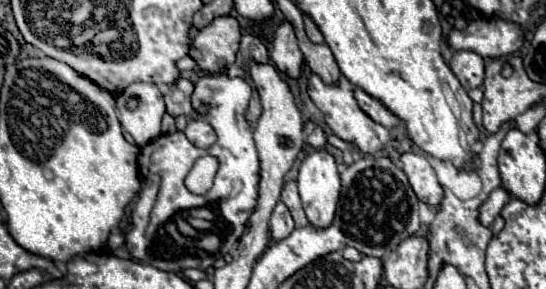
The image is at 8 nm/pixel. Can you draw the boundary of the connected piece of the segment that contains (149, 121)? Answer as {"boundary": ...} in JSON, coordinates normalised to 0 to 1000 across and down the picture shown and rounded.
{"boundary":[[[249,284],[212,332],[212,367],[223,436],[260,512],[293,471],[297,401],[304,388],[300,332],[286,291]]]}

